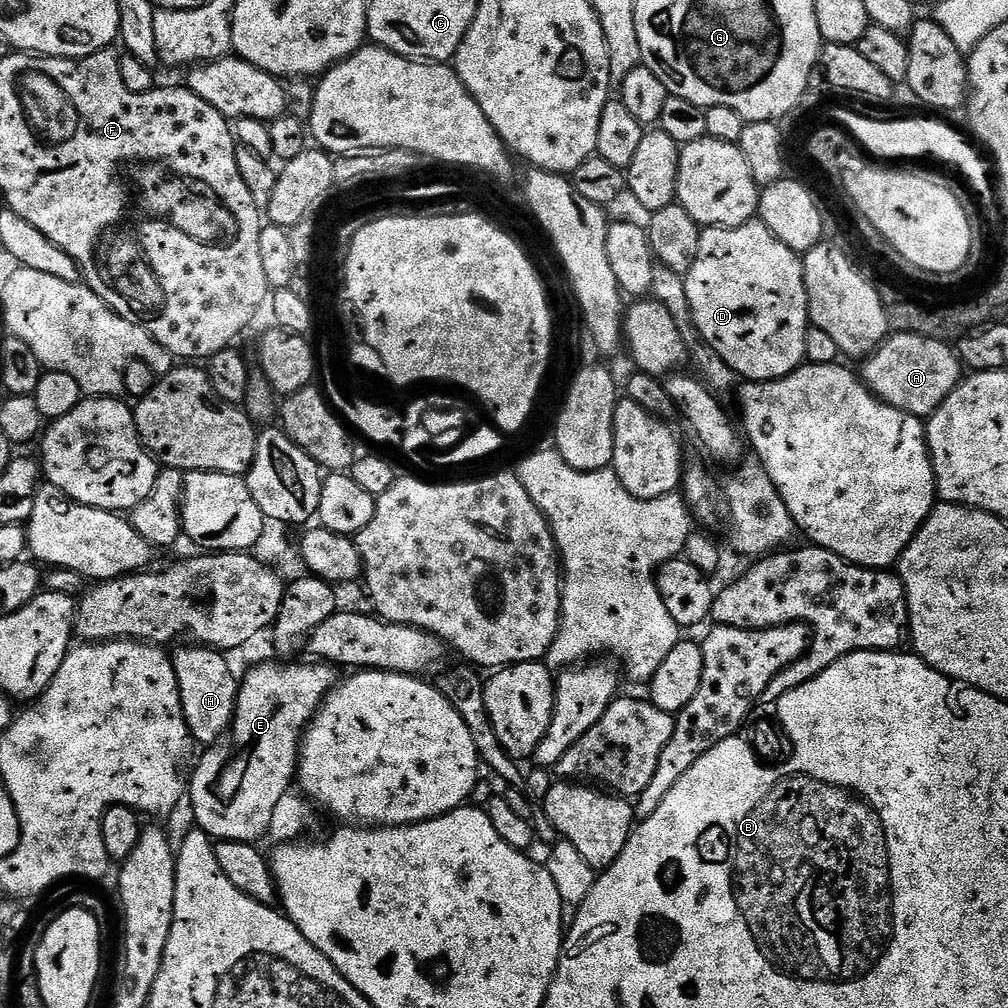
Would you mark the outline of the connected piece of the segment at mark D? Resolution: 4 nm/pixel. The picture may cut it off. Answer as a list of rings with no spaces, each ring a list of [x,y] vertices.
[[[753,218],[736,228],[705,227],[698,242],[698,258],[694,258],[694,266],[690,266],[684,276],[684,285],[700,336],[724,359],[726,366],[730,366],[737,377],[748,382],[780,380],[805,363],[806,334],[810,321],[804,261],[759,219]]]

